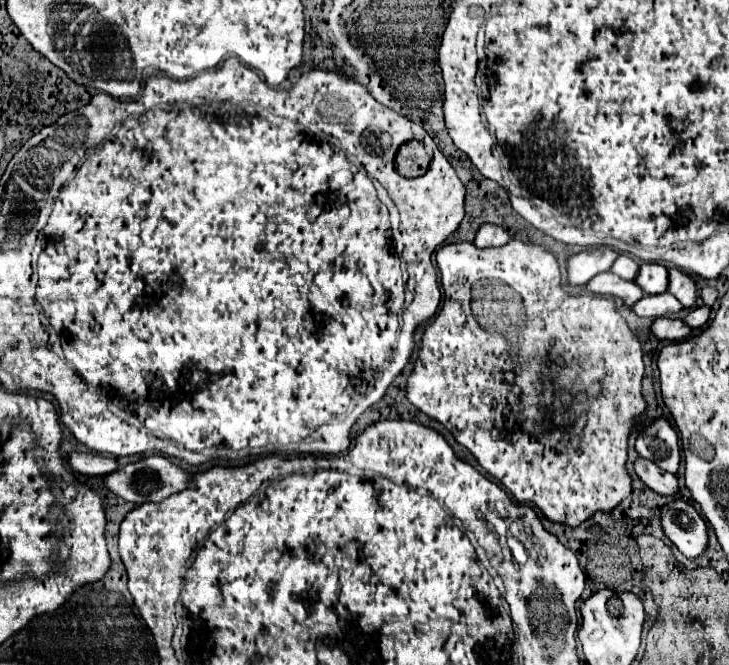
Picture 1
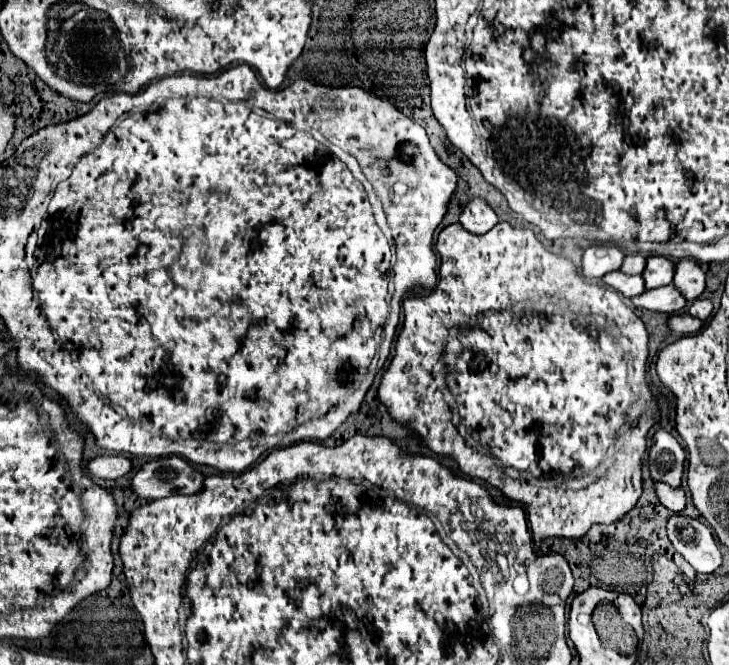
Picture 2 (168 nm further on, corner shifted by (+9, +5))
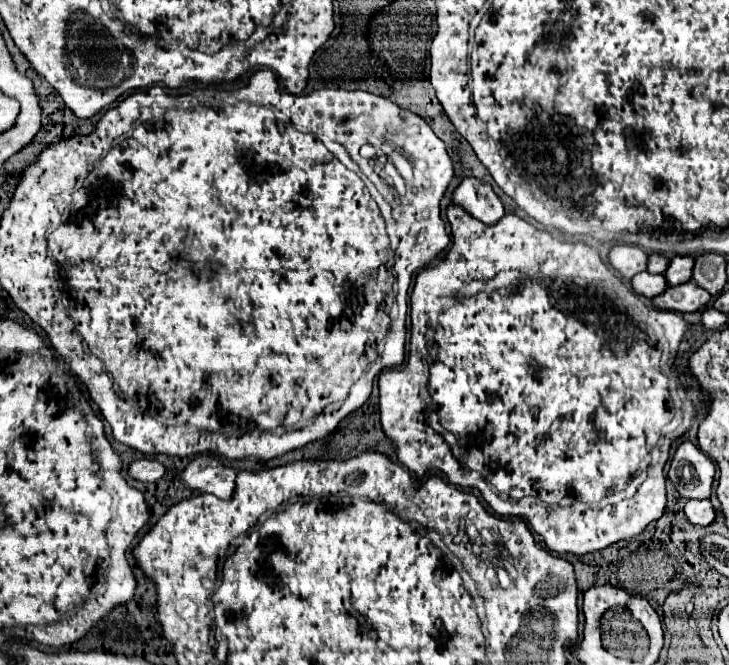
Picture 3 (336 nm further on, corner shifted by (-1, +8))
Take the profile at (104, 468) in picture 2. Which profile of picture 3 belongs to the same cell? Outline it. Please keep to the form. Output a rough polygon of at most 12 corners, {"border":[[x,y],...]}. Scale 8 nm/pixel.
{"border":[[136,460],[128,474],[140,482],[158,482],[166,468],[156,460]]}

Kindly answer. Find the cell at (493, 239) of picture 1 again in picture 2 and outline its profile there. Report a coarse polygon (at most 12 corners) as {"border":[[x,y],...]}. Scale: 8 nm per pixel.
{"border":[[470,199],[460,225],[470,233],[486,233],[498,223],[482,201]]}

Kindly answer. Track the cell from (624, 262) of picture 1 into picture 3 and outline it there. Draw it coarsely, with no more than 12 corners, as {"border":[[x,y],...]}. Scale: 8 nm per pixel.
{"border":[[650,254],[648,272],[664,274],[670,258],[664,254]]}

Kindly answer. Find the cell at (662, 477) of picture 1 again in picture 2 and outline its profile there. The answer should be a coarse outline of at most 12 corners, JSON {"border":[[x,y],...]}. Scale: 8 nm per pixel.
{"border":[[654,481],[660,503],[680,513],[686,505],[686,495],[680,487]]}

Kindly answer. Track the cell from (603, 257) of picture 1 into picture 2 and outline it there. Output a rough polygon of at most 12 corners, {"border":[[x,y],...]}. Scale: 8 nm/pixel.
{"border":[[590,245],[582,255],[582,275],[600,279],[620,269],[624,251]]}

